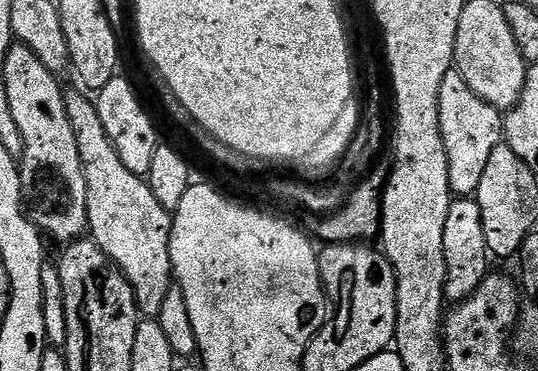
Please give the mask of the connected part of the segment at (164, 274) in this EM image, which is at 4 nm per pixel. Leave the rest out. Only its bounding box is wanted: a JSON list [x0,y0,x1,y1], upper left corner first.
[66,95,173,319]

